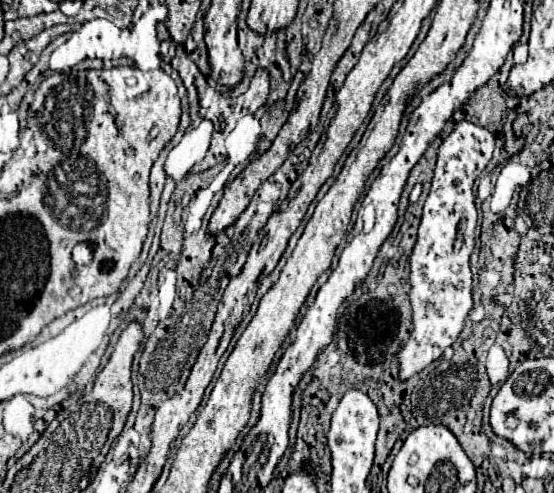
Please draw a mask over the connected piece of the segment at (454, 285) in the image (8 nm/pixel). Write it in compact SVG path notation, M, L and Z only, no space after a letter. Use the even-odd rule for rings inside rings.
M458 122L448 138L438 148L438 160L434 168L434 178L430 186L430 194L424 202L422 222L418 228L418 240L410 256L410 302L412 302L412 316L414 316L414 330L410 340L398 354L400 362L400 378L408 380L410 376L424 370L430 362L438 360L442 352L452 346L458 334L464 328L464 320L472 310L472 272L470 272L470 254L474 250L474 230L476 230L476 208L474 208L474 194L472 186L474 180L482 174L486 164L492 160L494 150L494 134L486 128L472 124L472 122Z

